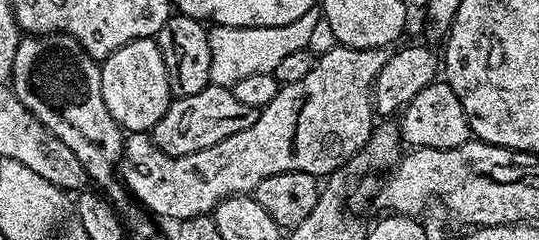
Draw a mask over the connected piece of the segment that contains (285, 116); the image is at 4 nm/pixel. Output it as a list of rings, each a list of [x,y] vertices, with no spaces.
[[[337,44],[332,51],[317,57],[316,66],[310,68],[306,80],[298,80],[298,84],[289,86],[281,85],[278,96],[274,96],[272,103],[256,114],[250,128],[242,128],[242,132],[234,132],[234,136],[226,136],[226,140],[218,140],[218,144],[210,144],[210,148],[202,148],[186,156],[170,156],[162,152],[162,148],[154,144],[151,133],[129,133],[124,139],[124,157],[120,160],[118,173],[129,195],[149,215],[175,220],[211,215],[222,200],[251,195],[266,176],[278,176],[278,172],[306,172],[317,176],[333,174],[370,140],[374,129],[372,88],[389,57],[387,49],[355,50]]]

